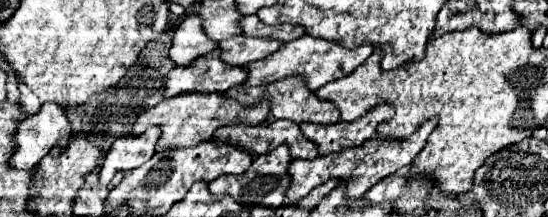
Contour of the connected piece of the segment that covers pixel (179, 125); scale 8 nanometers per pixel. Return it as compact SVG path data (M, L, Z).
M180 94L174 98L164 98L160 104L148 108L144 114L138 116L132 134L142 134L148 126L158 124L162 126L162 136L158 140L156 152L172 146L196 146L204 140L210 140L214 130L226 124L260 124L266 120L270 106L266 102L258 102L258 106L238 106L234 98L226 98L226 94Z

